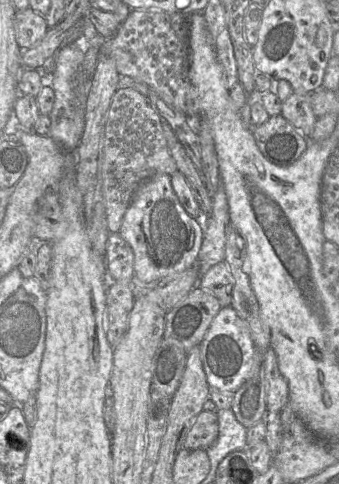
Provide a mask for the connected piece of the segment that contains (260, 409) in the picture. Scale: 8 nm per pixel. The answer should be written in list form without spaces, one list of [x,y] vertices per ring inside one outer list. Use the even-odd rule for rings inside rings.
[[[262,362],[255,374],[247,379],[233,395],[231,410],[245,428],[264,419],[266,410],[266,378]]]

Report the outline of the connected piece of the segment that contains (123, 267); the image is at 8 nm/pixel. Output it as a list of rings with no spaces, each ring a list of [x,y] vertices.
[[[119,233],[109,234],[105,261],[110,281],[128,284],[131,282],[134,275],[134,253]]]

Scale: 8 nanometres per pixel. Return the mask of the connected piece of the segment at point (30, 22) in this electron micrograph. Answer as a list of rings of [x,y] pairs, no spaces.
[[[28,7],[15,12],[14,30],[18,46],[27,50],[43,39],[48,26],[44,16]]]

